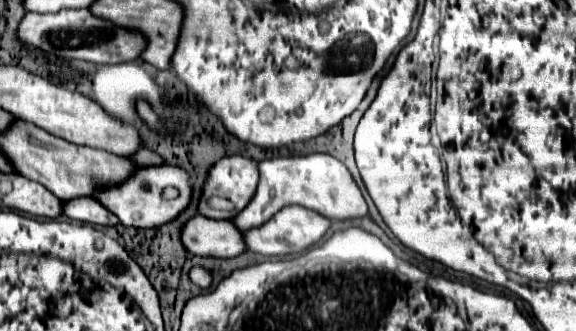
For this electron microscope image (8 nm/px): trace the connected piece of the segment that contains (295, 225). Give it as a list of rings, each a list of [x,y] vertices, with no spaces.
[[[286,206],[262,226],[250,228],[248,232],[242,232],[242,234],[244,234],[246,250],[250,252],[256,252],[262,256],[288,256],[288,254],[298,254],[310,248],[314,242],[318,242],[326,234],[328,228],[330,228],[330,220],[324,218],[322,214],[302,206]]]

